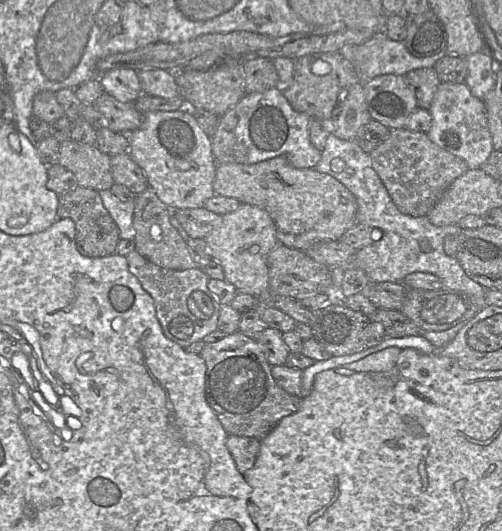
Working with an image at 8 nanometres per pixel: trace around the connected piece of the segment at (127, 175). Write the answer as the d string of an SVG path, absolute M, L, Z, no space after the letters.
M129 153L111 156L111 171L115 183L126 186L136 195L149 187L145 173Z

